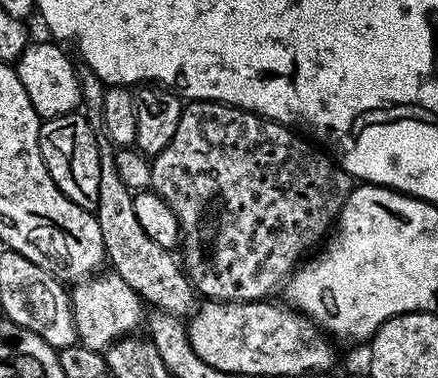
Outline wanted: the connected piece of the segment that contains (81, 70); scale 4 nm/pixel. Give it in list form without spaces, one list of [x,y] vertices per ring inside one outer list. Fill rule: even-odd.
[[[85,65],[78,67],[78,80],[81,83],[80,105],[90,128],[95,131],[97,149],[100,153],[100,197],[95,215],[100,225],[101,237],[104,239],[107,260],[110,265],[114,265],[113,272],[122,277],[149,306],[166,311],[170,315],[189,316],[198,303],[193,283],[190,282],[179,260],[177,263],[174,253],[169,248],[156,244],[156,241],[144,232],[136,216],[133,192],[124,185],[116,167],[118,149],[106,134],[103,119],[106,85],[90,67]]]

